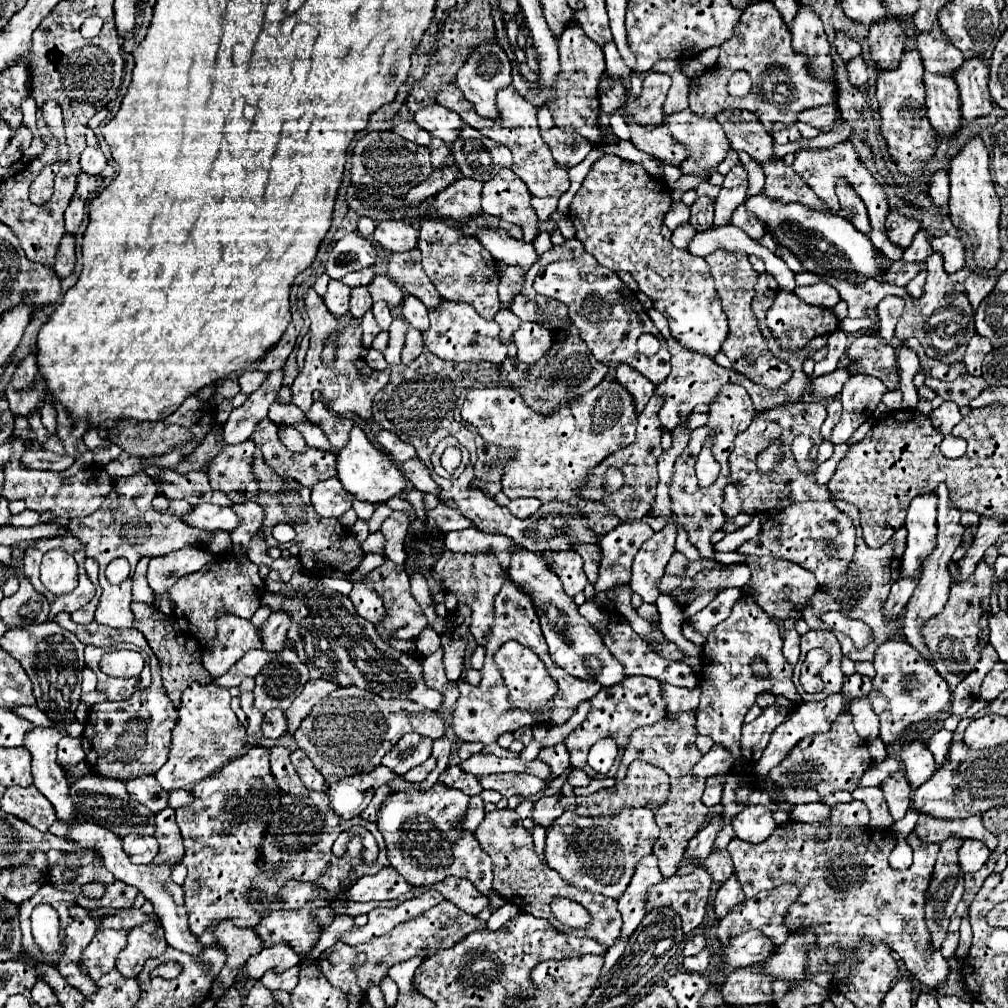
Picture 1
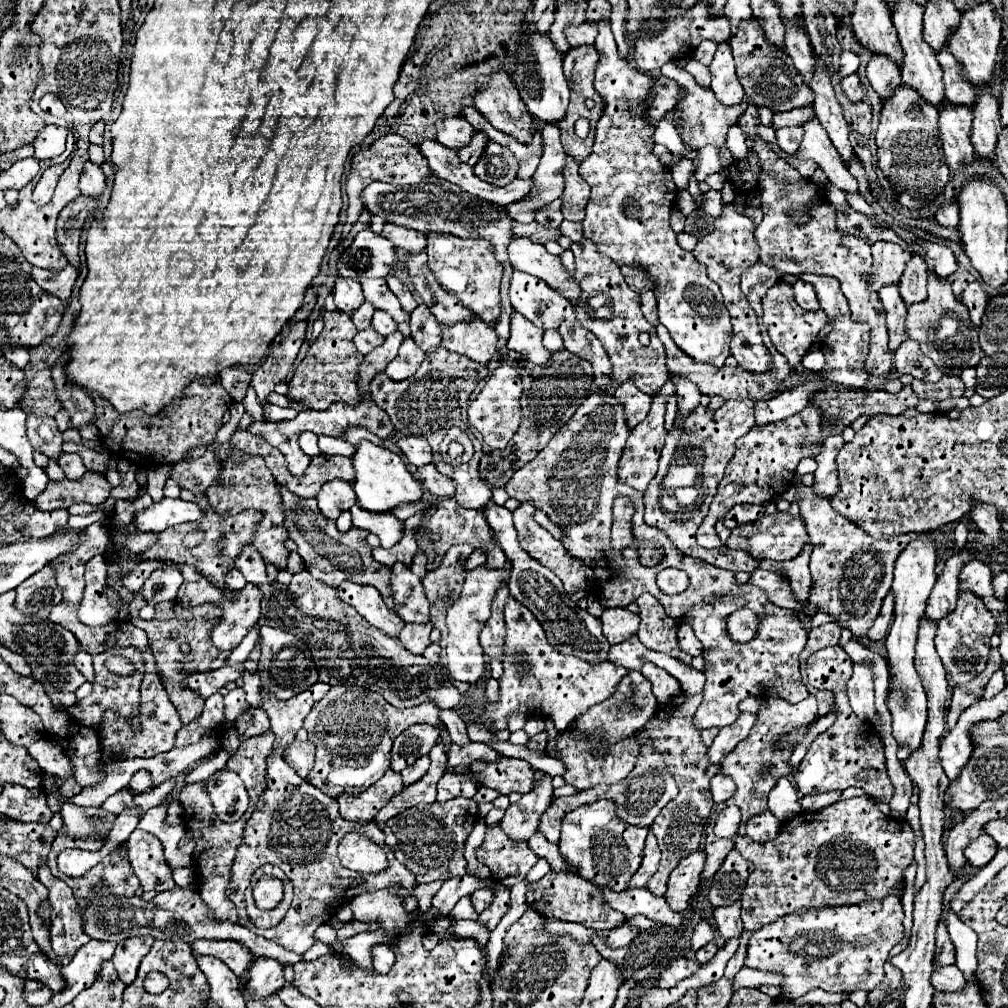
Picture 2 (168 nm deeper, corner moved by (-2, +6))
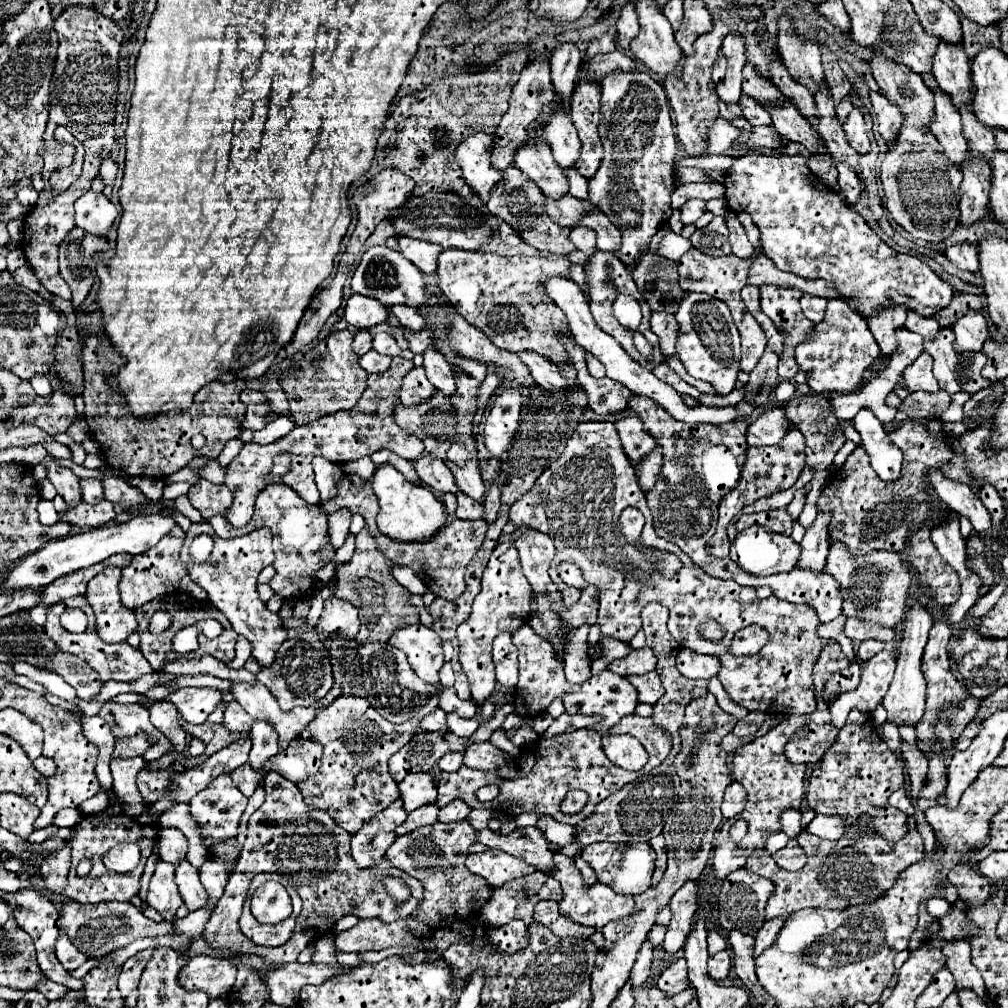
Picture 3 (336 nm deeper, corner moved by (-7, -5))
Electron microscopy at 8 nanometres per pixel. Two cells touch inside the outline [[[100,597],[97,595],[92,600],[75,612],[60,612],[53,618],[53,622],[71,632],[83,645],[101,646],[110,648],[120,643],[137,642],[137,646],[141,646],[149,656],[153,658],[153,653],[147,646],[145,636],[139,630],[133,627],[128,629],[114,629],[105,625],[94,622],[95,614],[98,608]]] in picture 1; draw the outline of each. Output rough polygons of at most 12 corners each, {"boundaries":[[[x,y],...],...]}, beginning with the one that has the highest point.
{"boundaries":[[[97,595],[75,612],[70,613],[76,624],[94,622],[100,602]],[[70,612],[52,620],[83,645],[110,648],[137,642],[149,656],[145,636],[133,627],[114,629],[98,622],[76,624]]]}

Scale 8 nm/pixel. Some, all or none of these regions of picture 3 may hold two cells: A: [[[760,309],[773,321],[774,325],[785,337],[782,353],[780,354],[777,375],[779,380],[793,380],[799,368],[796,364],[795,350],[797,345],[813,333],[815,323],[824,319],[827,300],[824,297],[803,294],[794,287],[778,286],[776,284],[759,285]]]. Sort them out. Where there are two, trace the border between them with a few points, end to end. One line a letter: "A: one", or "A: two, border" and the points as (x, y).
A: two, border (802, 293), (798, 300), (799, 305), (802, 312), (814, 323)

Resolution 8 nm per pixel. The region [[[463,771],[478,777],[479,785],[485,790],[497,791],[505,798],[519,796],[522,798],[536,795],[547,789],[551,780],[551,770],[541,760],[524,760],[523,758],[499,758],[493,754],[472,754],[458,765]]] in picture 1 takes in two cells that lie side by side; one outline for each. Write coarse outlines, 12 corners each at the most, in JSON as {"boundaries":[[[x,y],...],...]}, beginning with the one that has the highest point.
{"boundaries":[[[472,754],[458,765],[477,777],[528,773],[544,781],[551,770],[541,760]],[[528,773],[478,777],[485,790],[505,798],[536,795],[548,782]]]}

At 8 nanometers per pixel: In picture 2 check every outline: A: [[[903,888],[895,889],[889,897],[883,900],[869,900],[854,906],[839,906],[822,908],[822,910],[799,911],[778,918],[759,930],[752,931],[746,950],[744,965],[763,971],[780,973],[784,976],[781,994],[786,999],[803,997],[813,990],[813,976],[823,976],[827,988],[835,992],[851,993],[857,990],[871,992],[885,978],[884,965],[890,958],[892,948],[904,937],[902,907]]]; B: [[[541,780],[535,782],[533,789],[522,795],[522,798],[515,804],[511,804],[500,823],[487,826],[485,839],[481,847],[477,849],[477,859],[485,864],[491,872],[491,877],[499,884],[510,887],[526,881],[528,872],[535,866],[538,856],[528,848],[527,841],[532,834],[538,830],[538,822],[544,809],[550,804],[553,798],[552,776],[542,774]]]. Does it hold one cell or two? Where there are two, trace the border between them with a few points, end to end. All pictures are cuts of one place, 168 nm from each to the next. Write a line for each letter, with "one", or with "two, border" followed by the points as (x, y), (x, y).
A: one
B: two, border (500, 822), (502, 829), (511, 838), (524, 839), (526, 841)

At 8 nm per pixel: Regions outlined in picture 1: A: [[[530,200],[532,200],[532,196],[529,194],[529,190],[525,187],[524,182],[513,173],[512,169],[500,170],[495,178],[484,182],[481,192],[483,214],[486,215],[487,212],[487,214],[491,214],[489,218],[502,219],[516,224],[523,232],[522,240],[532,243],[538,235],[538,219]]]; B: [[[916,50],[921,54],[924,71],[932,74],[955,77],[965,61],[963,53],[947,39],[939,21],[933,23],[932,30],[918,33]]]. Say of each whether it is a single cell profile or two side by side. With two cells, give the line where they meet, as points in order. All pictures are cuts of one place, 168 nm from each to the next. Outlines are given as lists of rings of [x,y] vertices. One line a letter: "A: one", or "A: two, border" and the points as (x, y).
A: one
B: one

